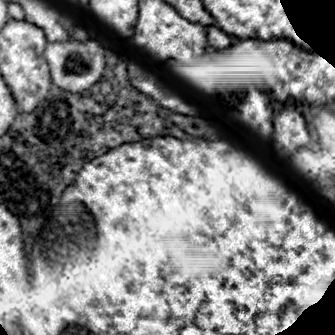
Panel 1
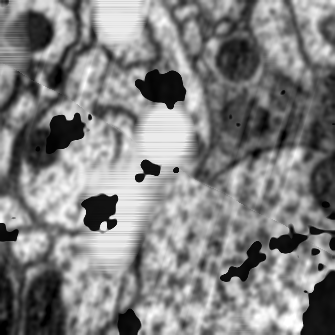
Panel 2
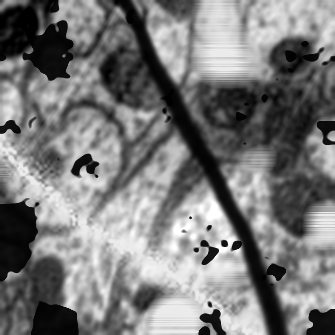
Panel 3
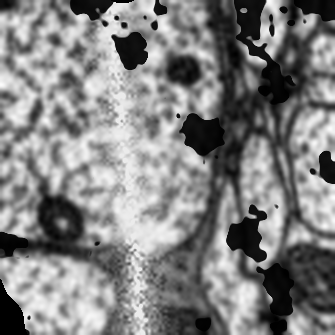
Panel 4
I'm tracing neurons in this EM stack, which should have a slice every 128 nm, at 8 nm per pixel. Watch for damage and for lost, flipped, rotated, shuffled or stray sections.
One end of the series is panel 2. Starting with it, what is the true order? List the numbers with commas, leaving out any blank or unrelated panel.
2, 1, 3, 4

